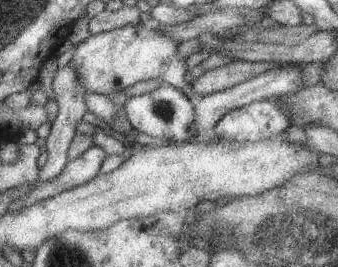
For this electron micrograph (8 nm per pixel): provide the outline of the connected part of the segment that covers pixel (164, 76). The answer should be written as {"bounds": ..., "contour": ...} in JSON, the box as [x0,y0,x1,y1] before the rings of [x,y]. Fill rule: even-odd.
{"bounds":[70,22,200,101],"contour":[[[139,22],[88,36],[76,44],[70,63],[88,93],[111,96],[137,82],[159,78],[162,84],[178,88],[186,98],[195,101],[200,96],[184,81],[186,64],[185,59],[178,56],[178,46],[152,23],[143,25]]]}

